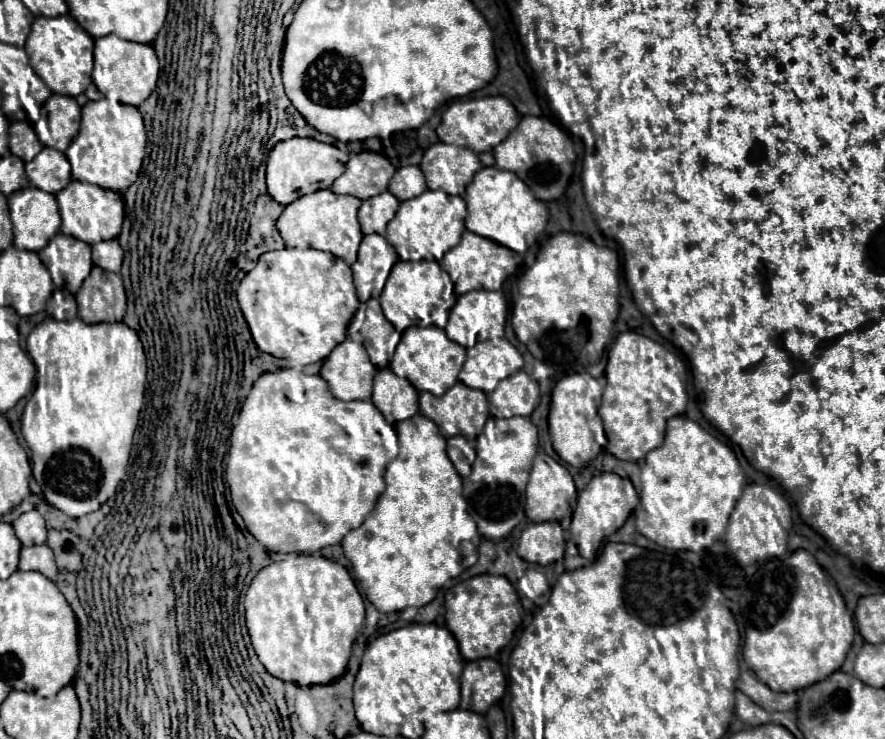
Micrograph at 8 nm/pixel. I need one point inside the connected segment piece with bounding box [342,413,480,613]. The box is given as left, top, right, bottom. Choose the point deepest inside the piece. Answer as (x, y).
(419, 535)

